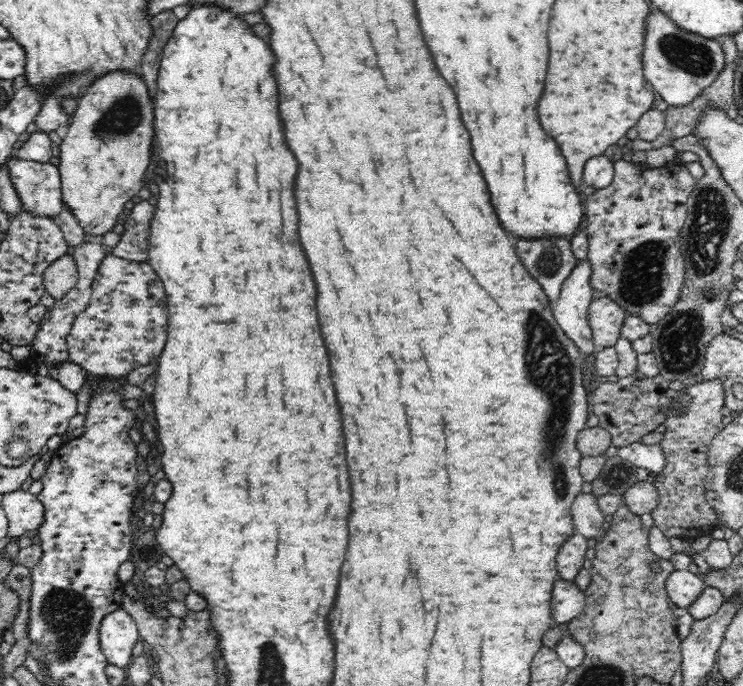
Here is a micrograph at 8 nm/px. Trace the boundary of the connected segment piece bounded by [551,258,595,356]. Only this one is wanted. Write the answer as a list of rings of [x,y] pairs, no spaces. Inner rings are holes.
[[[590,259],[577,261],[562,283],[556,302],[551,305],[557,323],[584,356],[594,352],[595,346],[588,322],[588,310],[594,292],[590,276],[592,276]]]

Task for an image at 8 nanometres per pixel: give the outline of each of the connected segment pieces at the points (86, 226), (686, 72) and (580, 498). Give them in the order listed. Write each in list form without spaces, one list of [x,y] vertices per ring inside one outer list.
[[[112,71],[94,79],[79,98],[77,109],[62,137],[57,165],[62,200],[76,215],[84,234],[102,236],[112,231],[124,207],[128,207],[126,202],[134,195],[150,200],[152,194],[146,188],[146,182],[142,187],[142,176],[145,175],[143,178],[148,182],[147,176],[156,167],[150,164],[154,142],[154,102],[138,71]]]
[[[652,10],[648,14],[644,38],[644,76],[669,106],[686,106],[714,83],[725,67],[724,52],[720,45],[716,40],[678,28],[660,10]]]
[[[580,493],[572,503],[571,513],[575,533],[589,538],[599,537],[603,534],[602,524],[606,516],[600,510],[594,493]]]

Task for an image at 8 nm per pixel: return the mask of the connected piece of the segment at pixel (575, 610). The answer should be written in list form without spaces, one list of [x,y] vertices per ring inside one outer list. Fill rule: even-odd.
[[[556,579],[551,598],[551,618],[555,626],[578,616],[584,610],[585,600],[584,591],[574,581]]]

